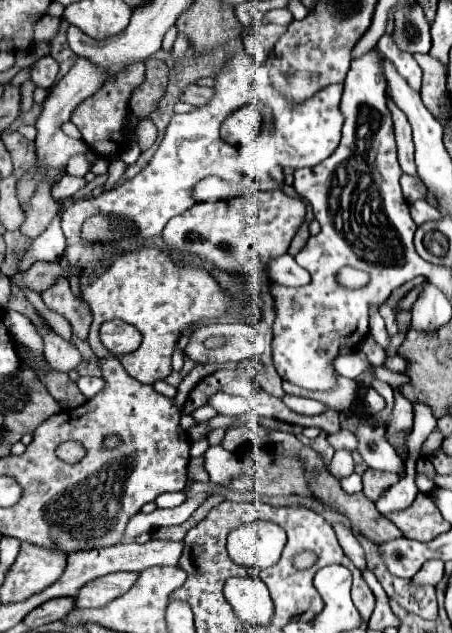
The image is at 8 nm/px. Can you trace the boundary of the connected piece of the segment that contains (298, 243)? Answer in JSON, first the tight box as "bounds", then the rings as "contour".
{"bounds":[288,204,314,257],"contour":[[[307,204],[306,209],[307,211],[306,211],[304,222],[299,227],[296,236],[294,236],[294,240],[292,240],[290,247],[288,249],[288,253],[293,257],[295,257],[296,254],[298,254],[302,250],[302,248],[306,245],[310,237],[308,226],[310,222],[314,220],[314,214],[309,204]]]}

